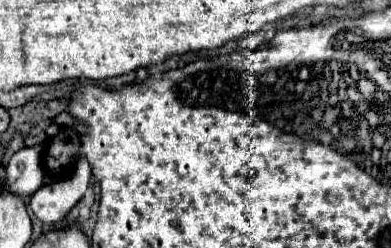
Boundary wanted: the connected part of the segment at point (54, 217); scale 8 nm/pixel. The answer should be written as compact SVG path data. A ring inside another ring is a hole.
M79 158L75 164L75 172L51 186L41 186L31 196L31 210L33 214L43 220L43 224L53 224L63 220L65 214L81 200L87 186L91 182L91 166L87 158Z

